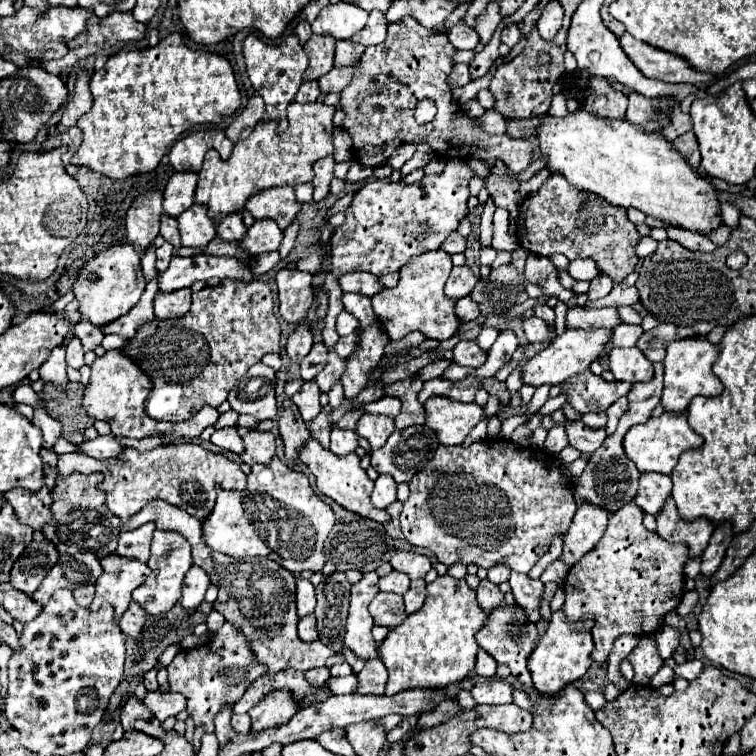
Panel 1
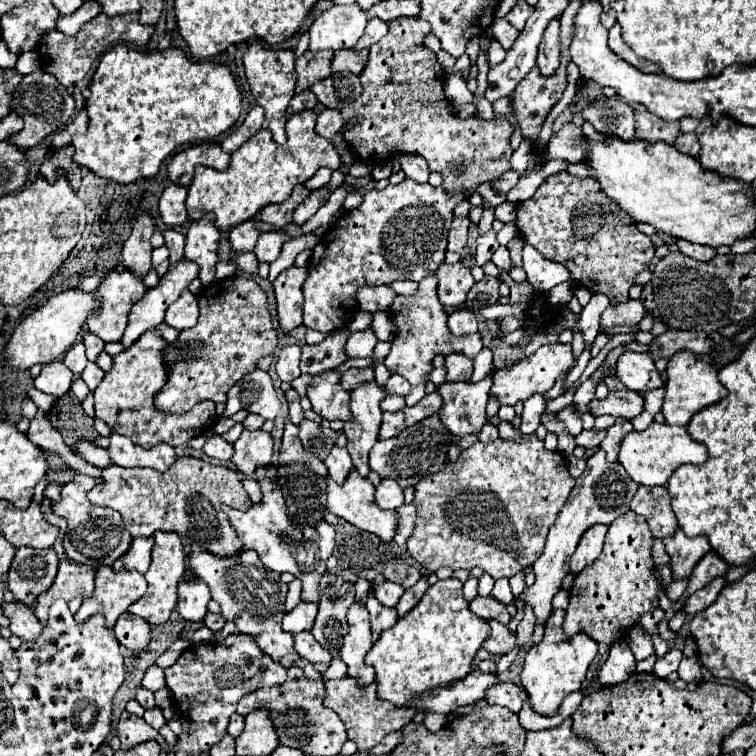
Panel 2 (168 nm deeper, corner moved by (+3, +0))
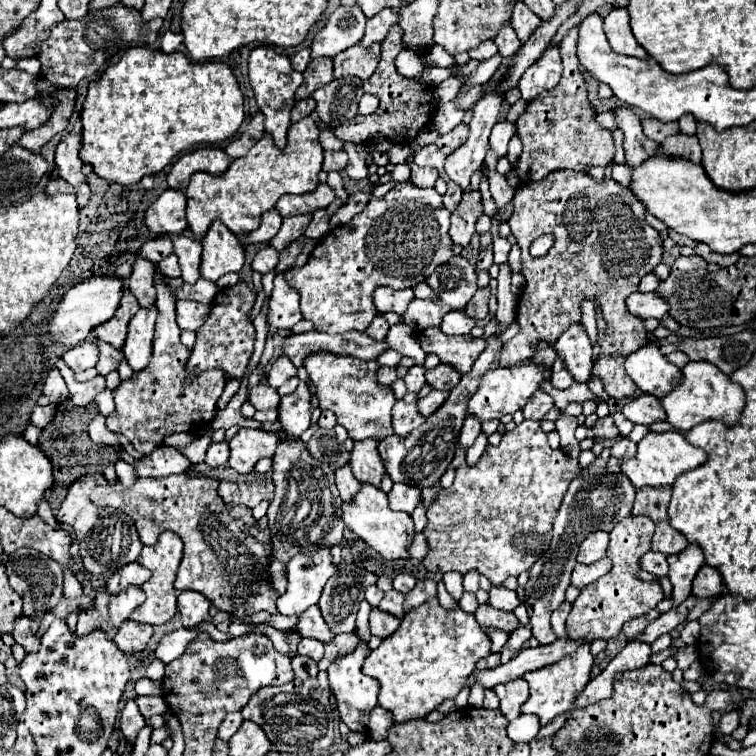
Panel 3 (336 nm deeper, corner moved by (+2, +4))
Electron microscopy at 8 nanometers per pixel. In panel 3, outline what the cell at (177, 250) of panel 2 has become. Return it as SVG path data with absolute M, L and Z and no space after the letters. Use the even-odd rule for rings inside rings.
M172 236L174 242L174 254L180 260L182 268L182 280L186 284L196 284L200 278L200 260L202 260L202 246L194 238L188 236Z

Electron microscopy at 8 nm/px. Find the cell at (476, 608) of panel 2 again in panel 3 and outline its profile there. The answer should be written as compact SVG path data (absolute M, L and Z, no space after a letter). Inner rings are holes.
M490 604L478 606L474 618L482 628L498 628L498 630L504 630L506 634L510 634L512 630L516 630L520 626L520 622L516 620L514 614L506 614L502 610L494 610Z

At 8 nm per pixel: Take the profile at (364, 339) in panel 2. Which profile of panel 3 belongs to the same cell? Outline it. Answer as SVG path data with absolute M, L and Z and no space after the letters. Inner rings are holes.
M378 314L378 316L372 320L372 324L368 326L366 334L370 334L370 338L374 338L374 340L382 340L382 338L386 338L388 330L390 330L390 324L386 322L386 318L384 318L382 314Z

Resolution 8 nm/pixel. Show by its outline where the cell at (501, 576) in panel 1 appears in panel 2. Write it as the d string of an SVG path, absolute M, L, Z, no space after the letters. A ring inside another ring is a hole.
M507 578L497 580L491 596L497 598L499 602L503 602L503 604L511 604L513 602L513 594L511 594L511 588L509 588L509 580Z

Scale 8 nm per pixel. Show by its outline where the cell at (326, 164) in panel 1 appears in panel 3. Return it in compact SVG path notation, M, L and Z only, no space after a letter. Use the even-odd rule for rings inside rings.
M290 216L290 218L286 218L282 228L280 228L280 232L268 244L272 248L276 248L278 252L282 252L290 242L298 240L304 234L304 230L310 224L310 220L312 220L312 216Z

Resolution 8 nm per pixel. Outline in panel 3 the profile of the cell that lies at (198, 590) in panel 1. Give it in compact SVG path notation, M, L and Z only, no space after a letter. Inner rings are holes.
M180 592L178 594L178 612L182 616L182 626L184 628L196 628L202 622L210 620L208 614L210 600L206 600L198 592Z

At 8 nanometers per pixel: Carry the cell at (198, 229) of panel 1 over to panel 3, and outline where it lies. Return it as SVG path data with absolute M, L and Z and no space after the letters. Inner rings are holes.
M216 222L202 238L202 248L200 274L206 280L216 282L220 276L228 272L240 272L244 266L244 248L240 240L220 222Z

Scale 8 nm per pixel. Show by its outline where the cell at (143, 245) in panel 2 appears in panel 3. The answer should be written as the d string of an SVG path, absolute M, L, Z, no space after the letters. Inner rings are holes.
M138 258L134 264L134 272L128 278L128 290L138 300L142 308L154 306L156 300L156 288L154 288L154 270L156 266L150 260Z

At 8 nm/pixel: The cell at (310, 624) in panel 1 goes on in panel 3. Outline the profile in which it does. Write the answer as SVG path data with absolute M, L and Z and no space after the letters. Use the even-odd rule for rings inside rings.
M302 638L298 644L298 654L304 654L304 656L312 658L314 662L318 662L324 656L324 644L314 638Z

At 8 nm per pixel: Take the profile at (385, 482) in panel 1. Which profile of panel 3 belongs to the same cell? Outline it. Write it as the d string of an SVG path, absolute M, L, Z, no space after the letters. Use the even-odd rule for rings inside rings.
M394 484L392 492L388 494L390 500L390 508L398 510L398 512L406 512L412 514L414 508L420 504L422 500L422 492L414 486L402 486L402 484Z

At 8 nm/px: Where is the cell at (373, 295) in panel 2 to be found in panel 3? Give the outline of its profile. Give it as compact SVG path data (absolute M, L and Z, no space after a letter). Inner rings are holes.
M380 286L374 292L374 304L378 308L378 312L396 312L396 314L404 314L408 304L414 300L414 292L412 288L406 290L392 290L386 286Z

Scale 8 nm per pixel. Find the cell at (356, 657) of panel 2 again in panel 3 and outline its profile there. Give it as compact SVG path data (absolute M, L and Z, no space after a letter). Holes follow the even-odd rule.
M364 642L358 644L358 650L350 652L346 658L338 658L338 662L334 662L330 668L328 668L328 680L330 680L330 688L332 688L332 694L336 696L336 702L338 702L338 712L340 712L340 720L352 730L352 732L360 732L364 734L366 728L368 728L368 716L370 716L370 710L374 706L378 706L378 692L380 692L380 686L378 682L374 682L374 678L362 674L362 662L364 658L368 656L368 646Z

